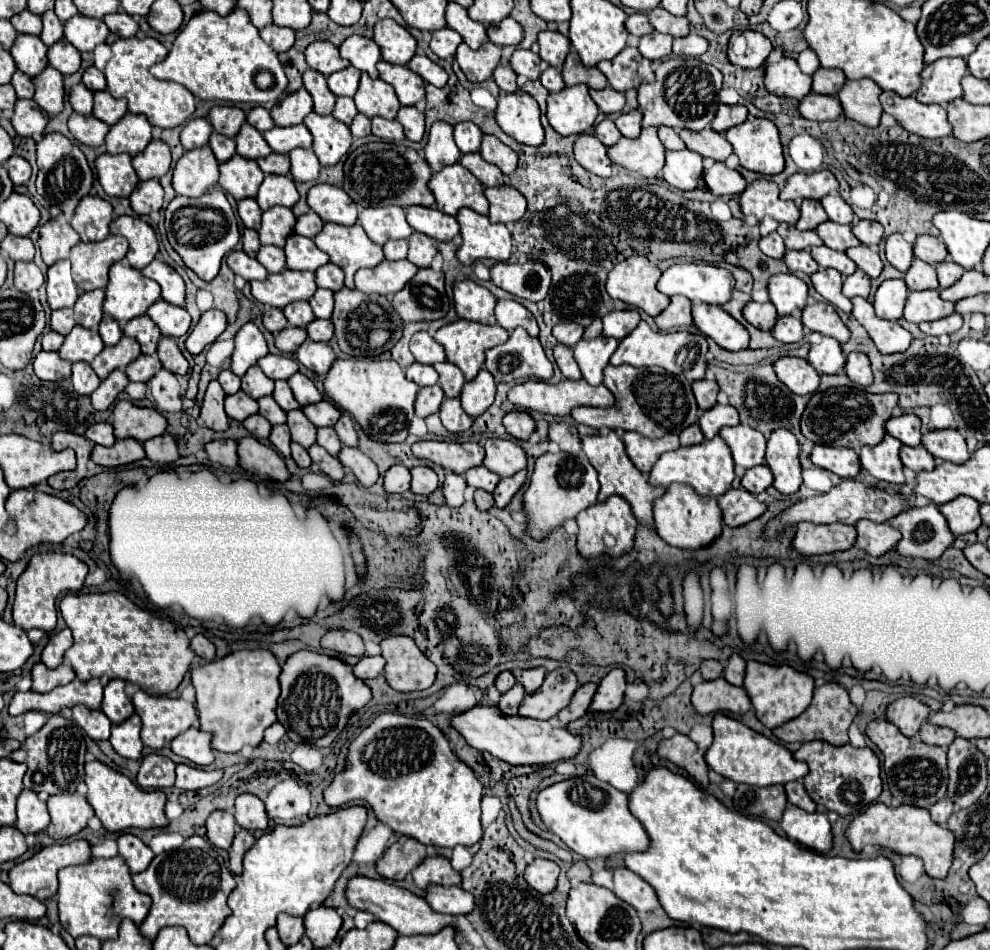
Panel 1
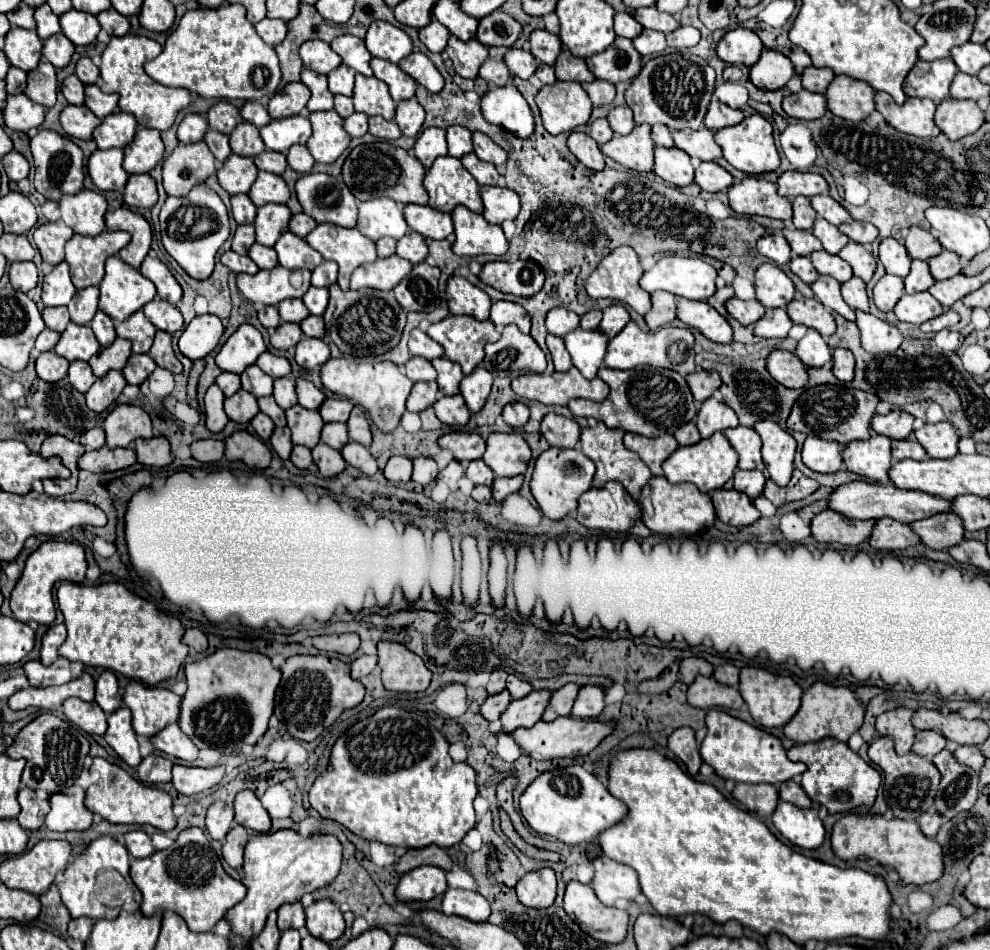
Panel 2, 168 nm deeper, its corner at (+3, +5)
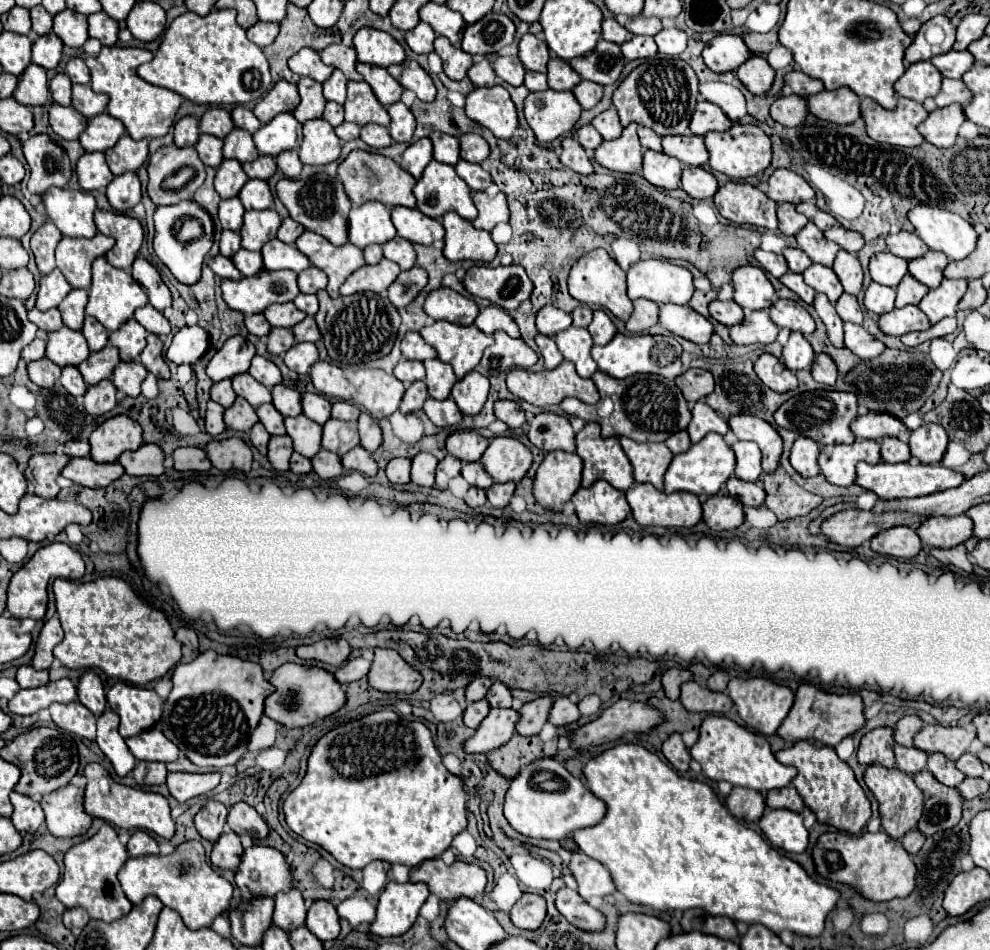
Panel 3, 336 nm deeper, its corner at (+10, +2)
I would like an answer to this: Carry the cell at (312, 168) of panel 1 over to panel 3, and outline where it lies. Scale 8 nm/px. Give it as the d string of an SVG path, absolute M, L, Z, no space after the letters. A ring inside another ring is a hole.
M286 150L286 152L278 154L276 164L278 164L278 170L280 170L286 178L298 178L300 172L302 172L302 162L300 162L296 150Z

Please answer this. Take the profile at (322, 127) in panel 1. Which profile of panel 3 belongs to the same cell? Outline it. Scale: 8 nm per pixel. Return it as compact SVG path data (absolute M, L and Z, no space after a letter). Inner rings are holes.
M308 120L304 124L304 140L298 148L302 164L328 164L340 156L340 138L334 128L324 120Z

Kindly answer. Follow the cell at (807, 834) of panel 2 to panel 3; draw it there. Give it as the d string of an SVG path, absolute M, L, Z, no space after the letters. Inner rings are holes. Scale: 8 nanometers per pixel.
M766 808L760 818L760 828L774 848L786 852L804 852L808 846L808 830L802 824L802 816L792 810Z

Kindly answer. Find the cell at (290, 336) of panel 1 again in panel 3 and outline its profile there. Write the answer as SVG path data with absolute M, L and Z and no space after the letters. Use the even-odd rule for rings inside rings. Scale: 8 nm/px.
M272 328L270 330L268 342L266 342L270 354L280 356L280 354L288 352L292 348L292 344L294 344L294 334L292 334L290 328Z

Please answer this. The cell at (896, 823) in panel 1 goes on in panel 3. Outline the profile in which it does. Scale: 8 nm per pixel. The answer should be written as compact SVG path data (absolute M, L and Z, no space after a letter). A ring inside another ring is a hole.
M884 830L874 834L862 832L860 836L846 832L826 832L818 838L812 858L820 876L852 884L864 898L876 902L908 896L912 888L916 888L916 864L912 862L912 856L904 852L900 840L892 840Z

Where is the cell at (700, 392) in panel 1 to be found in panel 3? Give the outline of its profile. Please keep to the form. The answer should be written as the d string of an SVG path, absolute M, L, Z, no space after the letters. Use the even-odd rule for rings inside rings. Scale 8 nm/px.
M690 368L684 374L680 374L674 382L682 390L682 394L688 402L698 402L714 390L712 374L702 368Z

